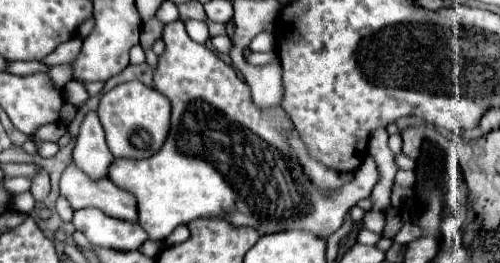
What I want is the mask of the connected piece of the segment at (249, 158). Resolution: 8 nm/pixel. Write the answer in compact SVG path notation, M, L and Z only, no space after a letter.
M182 21L168 23L162 37L166 49L158 59L154 83L156 89L172 103L172 127L168 139L156 155L148 159L116 159L108 169L108 177L136 197L138 223L152 241L164 241L174 227L188 225L198 217L222 217L234 225L252 225L260 235L302 229L328 239L342 227L346 213L356 205L356 201L370 197L374 185L380 181L380 171L372 157L366 157L366 161L358 167L354 183L344 185L334 197L324 197L304 175L302 165L286 143L284 129L290 129L292 121L284 111L262 111L254 107L250 87L238 79L236 71L218 59L210 49L192 41Z

